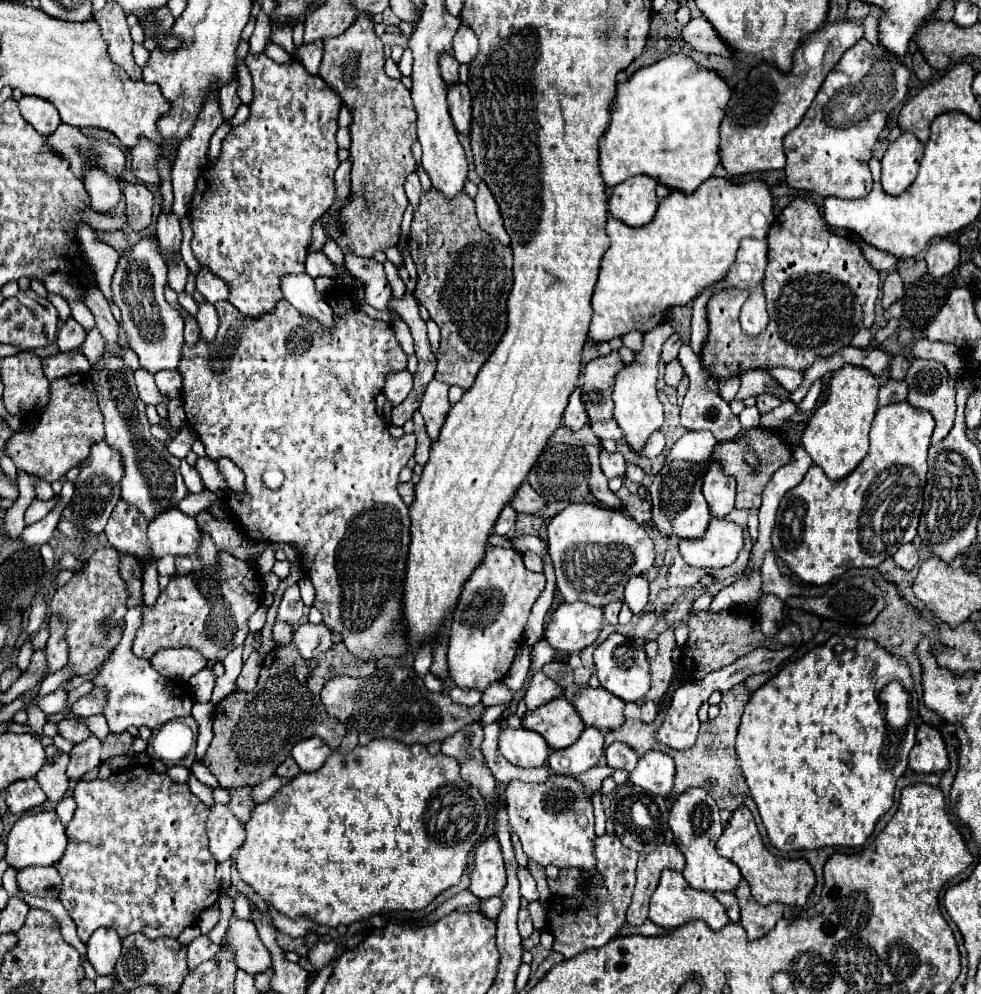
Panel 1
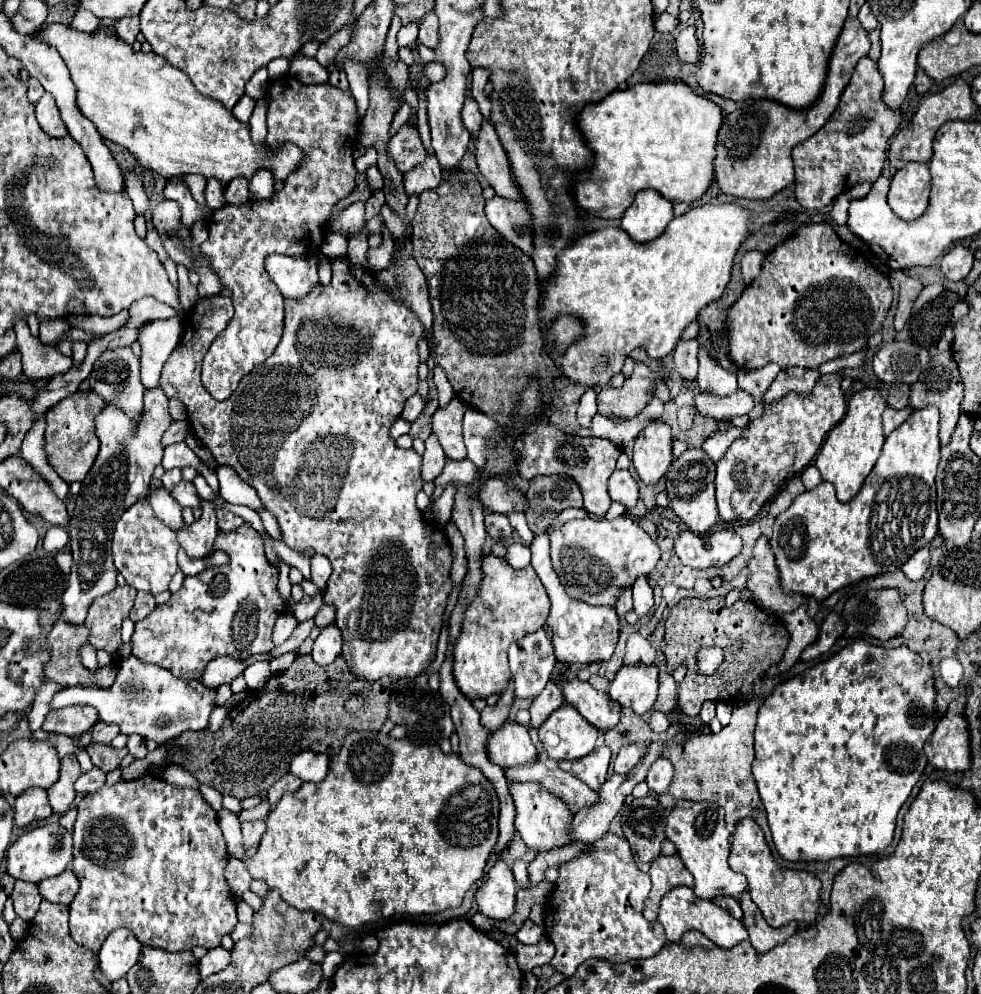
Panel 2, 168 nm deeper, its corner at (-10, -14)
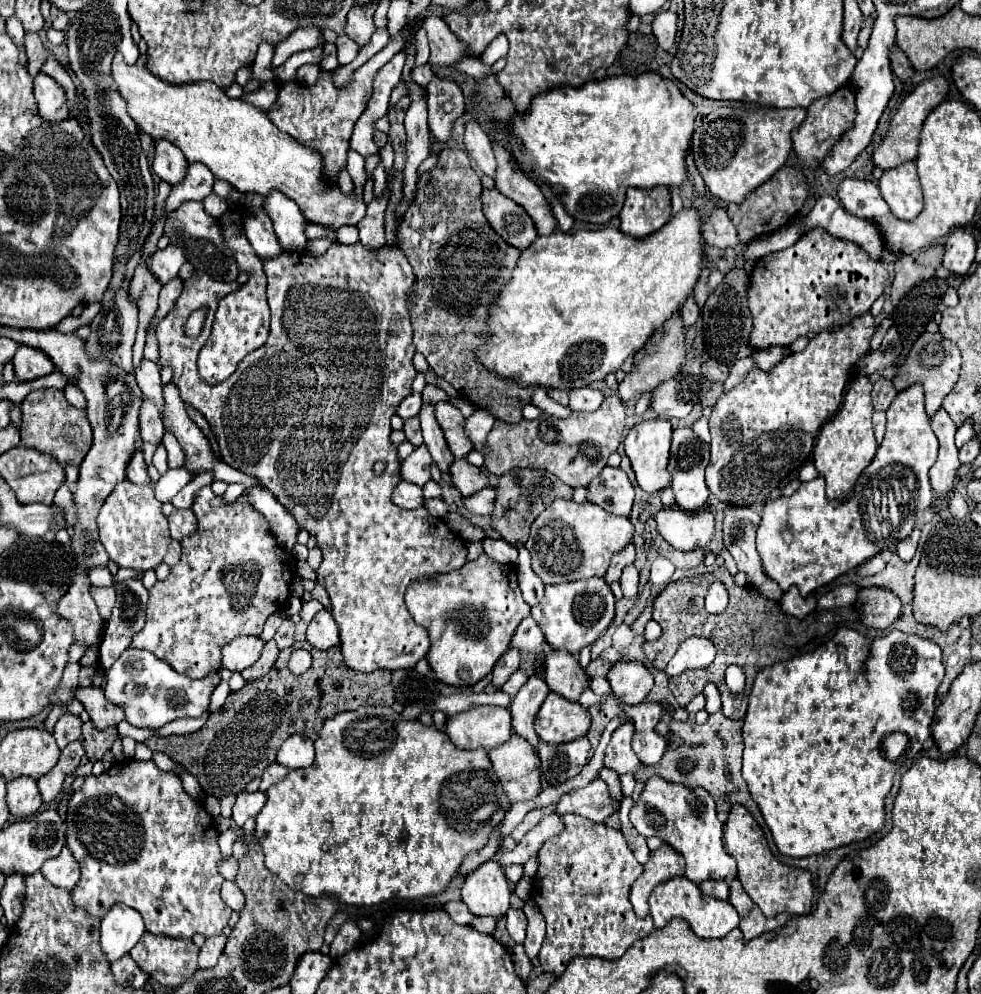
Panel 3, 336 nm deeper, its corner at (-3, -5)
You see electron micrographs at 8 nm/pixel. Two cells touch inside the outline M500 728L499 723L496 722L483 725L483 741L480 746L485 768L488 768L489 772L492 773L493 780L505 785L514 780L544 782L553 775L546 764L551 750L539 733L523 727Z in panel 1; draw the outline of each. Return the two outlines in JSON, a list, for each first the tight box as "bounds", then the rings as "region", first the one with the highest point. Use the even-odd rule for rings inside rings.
[{"bounds":[480,722,553,785],"region":[[[496,722],[483,725],[483,741],[480,746],[485,768],[492,773],[493,780],[505,785],[514,780],[544,782],[553,775],[547,764],[537,768],[524,768],[505,760],[504,756],[497,752],[497,733],[500,728],[499,723]]]},{"bounds":[497,726,551,768],"region":[[[511,726],[497,733],[497,752],[509,763],[524,768],[540,767],[551,755],[550,747],[539,733]]]}]

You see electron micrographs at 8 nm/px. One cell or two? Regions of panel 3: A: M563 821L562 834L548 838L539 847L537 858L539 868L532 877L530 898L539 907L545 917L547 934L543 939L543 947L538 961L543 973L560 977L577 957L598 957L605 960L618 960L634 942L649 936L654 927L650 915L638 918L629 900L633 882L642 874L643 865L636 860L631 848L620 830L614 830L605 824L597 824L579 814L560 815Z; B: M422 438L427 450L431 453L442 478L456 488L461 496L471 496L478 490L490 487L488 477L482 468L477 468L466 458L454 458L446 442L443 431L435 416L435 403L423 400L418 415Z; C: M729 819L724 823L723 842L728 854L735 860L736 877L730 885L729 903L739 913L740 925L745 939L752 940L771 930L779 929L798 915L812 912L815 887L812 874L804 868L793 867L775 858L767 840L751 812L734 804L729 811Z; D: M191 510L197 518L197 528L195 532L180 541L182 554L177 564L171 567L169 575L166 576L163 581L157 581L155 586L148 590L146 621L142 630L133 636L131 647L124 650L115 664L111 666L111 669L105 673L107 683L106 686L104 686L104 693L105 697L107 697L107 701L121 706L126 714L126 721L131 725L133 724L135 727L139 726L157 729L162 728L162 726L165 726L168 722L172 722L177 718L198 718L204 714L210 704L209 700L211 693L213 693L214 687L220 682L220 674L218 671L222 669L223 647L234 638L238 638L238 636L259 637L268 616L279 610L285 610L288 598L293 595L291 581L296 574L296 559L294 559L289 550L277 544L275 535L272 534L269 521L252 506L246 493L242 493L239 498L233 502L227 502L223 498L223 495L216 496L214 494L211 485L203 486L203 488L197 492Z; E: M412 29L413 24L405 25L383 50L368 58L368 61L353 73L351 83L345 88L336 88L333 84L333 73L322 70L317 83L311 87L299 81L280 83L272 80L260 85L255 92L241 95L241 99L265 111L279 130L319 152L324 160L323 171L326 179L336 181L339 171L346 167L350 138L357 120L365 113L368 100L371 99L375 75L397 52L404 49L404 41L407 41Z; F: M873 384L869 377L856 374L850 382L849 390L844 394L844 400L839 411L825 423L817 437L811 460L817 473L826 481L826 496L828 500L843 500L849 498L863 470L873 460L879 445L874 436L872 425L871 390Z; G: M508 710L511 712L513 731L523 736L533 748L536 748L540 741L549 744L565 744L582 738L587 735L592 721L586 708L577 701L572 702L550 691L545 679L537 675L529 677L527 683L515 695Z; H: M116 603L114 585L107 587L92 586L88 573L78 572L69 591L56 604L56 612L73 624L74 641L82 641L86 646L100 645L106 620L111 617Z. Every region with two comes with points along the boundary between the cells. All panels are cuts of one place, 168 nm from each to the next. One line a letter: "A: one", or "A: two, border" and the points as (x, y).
A: one
B: two, border (454, 458), (449, 466), (452, 484)
C: two, border (735, 877), (765, 915), (771, 917), (780, 912), (787, 912), (792, 916)
D: two, border (131, 647), (151, 651), (175, 670), (191, 678), (203, 677), (212, 671), (217, 672)
E: two, border (278, 82), (277, 96), (267, 112)
F: one
G: two, border (549, 690), (540, 704), (533, 721), (534, 731), (540, 740)
H: two, border (92, 586), (90, 594), (100, 617), (105, 621)

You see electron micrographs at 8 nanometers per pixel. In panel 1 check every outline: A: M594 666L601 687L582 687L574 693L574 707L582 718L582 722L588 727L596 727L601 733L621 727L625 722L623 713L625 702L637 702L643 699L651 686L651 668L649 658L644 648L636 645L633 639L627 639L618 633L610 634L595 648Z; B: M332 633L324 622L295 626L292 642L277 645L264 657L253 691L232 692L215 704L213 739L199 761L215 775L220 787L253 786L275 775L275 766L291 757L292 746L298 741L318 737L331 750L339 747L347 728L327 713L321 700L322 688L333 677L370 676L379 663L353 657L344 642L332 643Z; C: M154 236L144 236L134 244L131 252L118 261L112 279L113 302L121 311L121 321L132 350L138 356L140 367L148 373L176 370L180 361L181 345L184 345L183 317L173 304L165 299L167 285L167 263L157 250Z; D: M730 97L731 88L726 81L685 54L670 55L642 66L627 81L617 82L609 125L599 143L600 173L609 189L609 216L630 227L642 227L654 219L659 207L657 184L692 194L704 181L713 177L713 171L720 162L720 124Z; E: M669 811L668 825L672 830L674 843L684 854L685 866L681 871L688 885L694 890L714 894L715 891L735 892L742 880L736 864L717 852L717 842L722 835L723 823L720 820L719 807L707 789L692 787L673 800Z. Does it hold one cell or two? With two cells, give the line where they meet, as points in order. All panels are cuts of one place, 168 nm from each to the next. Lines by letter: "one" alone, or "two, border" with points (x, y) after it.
A: two, border (601, 686), (613, 694), (625, 701)
B: two, border (292, 641), (296, 650), (305, 658), (318, 656), (325, 650), (328, 650), (333, 643)
C: one
D: two, border (657, 183), (650, 176), (636, 174), (619, 182), (609, 190)
E: one

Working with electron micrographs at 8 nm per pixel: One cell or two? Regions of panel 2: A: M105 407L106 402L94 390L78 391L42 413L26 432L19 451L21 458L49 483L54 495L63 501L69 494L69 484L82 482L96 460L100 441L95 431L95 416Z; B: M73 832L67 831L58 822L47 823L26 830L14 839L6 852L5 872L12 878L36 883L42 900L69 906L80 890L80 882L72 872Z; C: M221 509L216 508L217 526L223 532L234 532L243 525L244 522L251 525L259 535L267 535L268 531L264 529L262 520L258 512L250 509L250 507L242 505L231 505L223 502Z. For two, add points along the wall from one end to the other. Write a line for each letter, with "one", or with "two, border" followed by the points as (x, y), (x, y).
A: two, border (46, 412), (44, 420), (46, 460), (68, 484)
B: two, border (70, 868), (66, 868), (54, 876), (44, 878), (37, 884)
C: two, border (221, 508), (239, 515), (245, 521)

